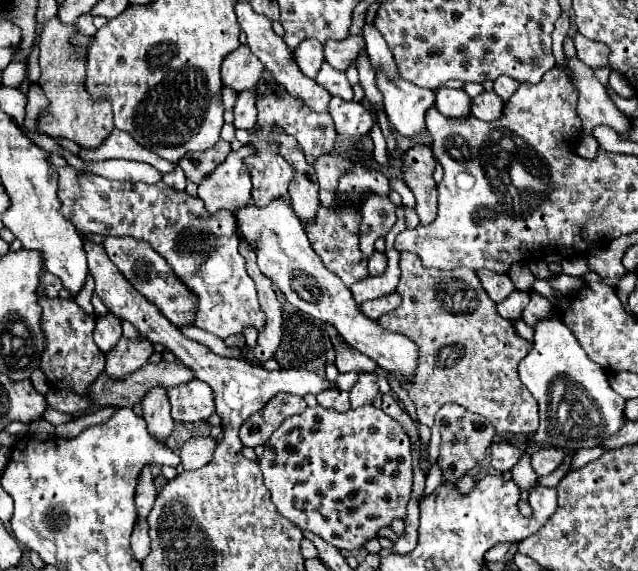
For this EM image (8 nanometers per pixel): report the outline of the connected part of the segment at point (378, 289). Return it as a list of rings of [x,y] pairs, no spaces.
[[[398,206],[398,212],[396,212],[398,220],[394,224],[394,228],[386,234],[386,256],[388,256],[388,268],[382,276],[368,276],[356,284],[350,286],[352,294],[354,294],[354,300],[358,304],[370,300],[370,298],[380,298],[380,296],[388,296],[392,292],[396,292],[396,284],[400,280],[400,252],[396,252],[394,248],[394,238],[406,230],[406,214],[404,214],[404,206]]]

